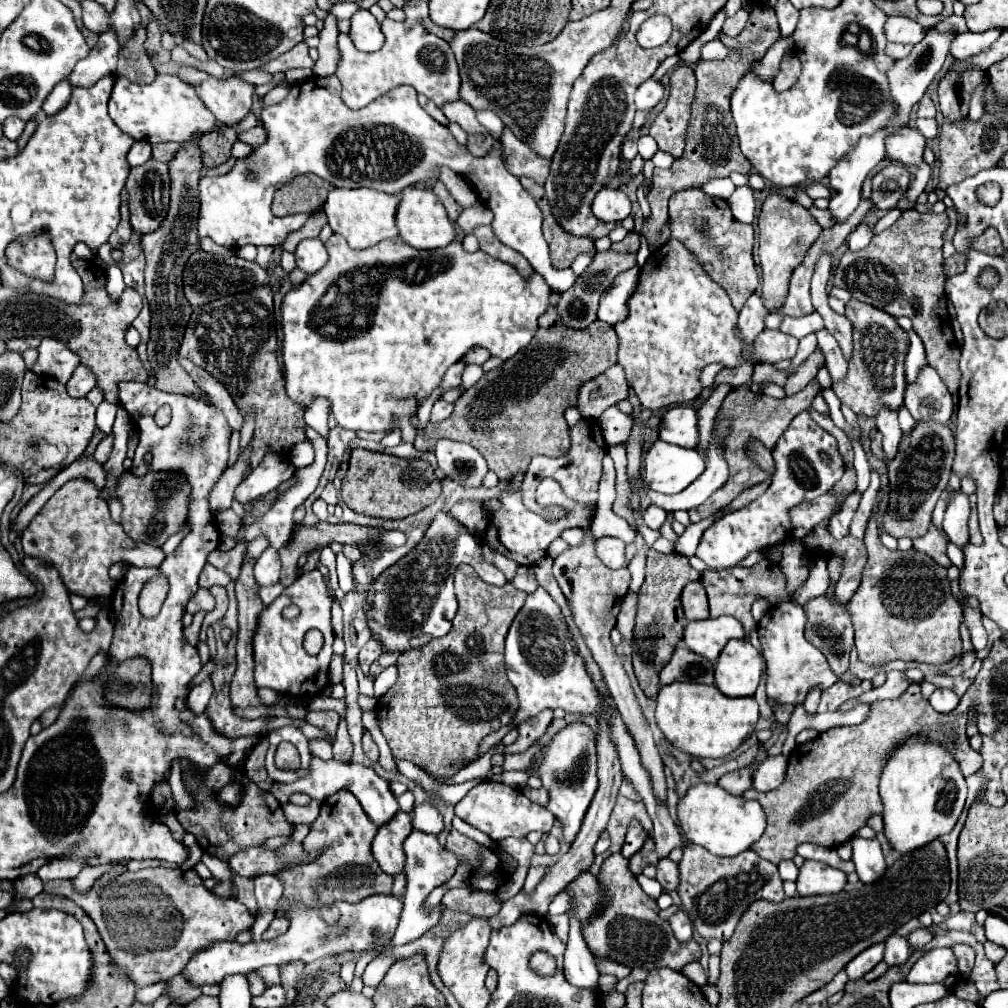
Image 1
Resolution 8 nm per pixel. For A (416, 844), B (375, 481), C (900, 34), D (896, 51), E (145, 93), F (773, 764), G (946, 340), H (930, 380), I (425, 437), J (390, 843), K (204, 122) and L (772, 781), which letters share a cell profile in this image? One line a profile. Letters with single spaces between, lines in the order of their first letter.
A
B
C
D
E K
F L
G
H
I
J

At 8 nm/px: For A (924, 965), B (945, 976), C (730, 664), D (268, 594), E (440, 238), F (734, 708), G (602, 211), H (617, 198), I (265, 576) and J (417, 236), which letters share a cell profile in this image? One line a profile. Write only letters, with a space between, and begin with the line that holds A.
A B
C
D
E J
F
G H
I

